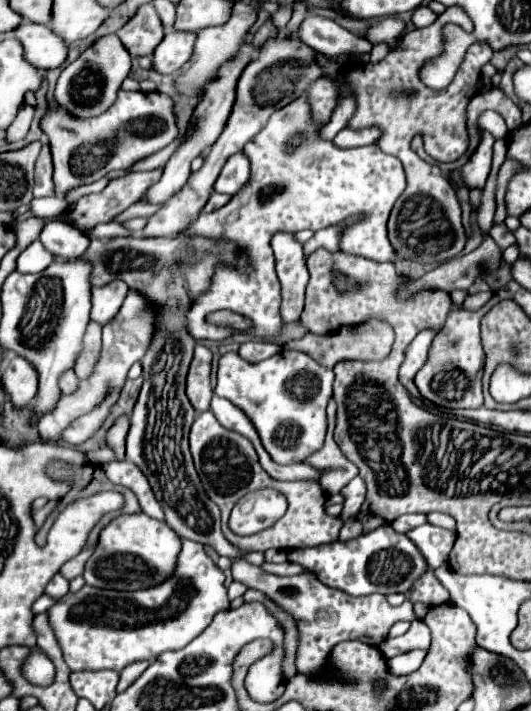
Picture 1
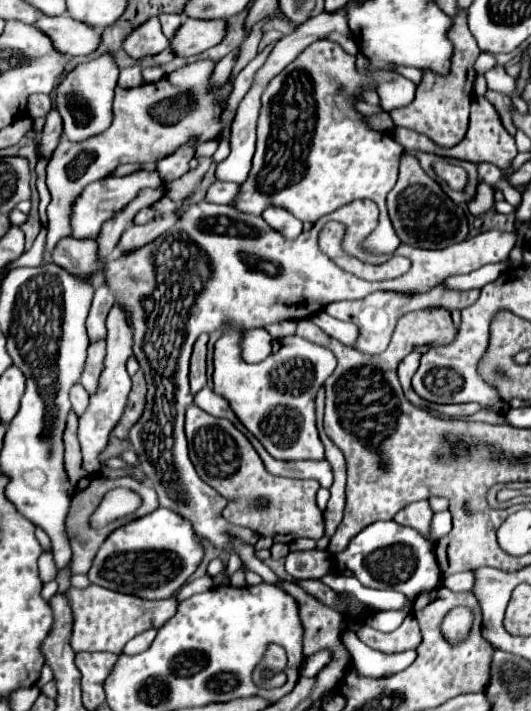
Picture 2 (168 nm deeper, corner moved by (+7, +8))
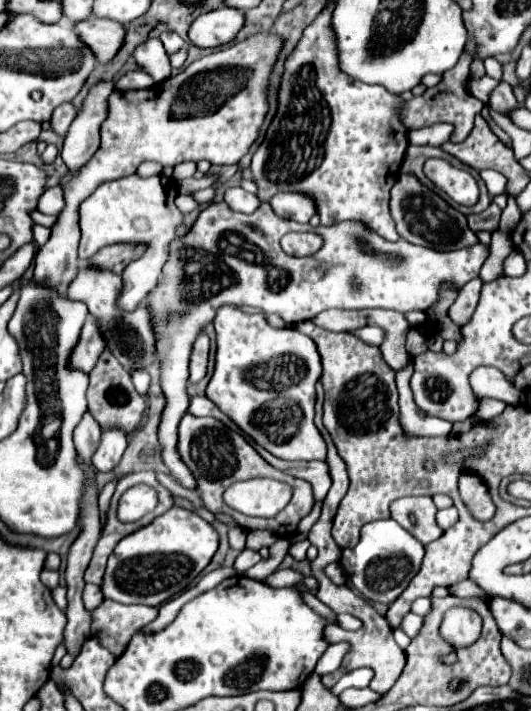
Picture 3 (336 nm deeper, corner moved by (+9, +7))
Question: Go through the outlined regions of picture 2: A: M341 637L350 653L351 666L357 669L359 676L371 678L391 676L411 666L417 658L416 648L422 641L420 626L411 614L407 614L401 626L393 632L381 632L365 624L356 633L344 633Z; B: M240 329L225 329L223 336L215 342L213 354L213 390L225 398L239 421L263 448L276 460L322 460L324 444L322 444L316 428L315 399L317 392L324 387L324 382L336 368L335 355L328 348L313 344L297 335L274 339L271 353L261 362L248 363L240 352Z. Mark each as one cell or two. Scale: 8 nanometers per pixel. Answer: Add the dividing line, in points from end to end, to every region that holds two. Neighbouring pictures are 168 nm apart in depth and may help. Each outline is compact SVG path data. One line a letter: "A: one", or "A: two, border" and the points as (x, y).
A: two, border (356, 633), (356, 636), (361, 641), (380, 651), (395, 652), (410, 648), (415, 649)
B: one

